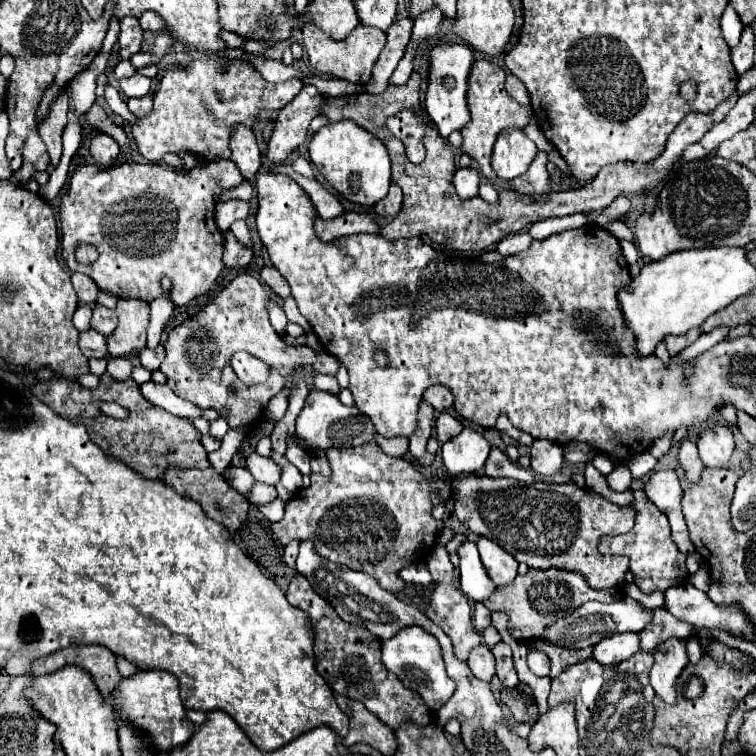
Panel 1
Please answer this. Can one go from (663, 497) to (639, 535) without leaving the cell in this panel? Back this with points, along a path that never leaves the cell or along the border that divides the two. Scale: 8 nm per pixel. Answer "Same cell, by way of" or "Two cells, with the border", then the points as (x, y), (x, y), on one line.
Two cells, with the border (644, 490), (647, 499), (667, 516), (672, 538), (677, 544), (679, 551), (687, 556)

